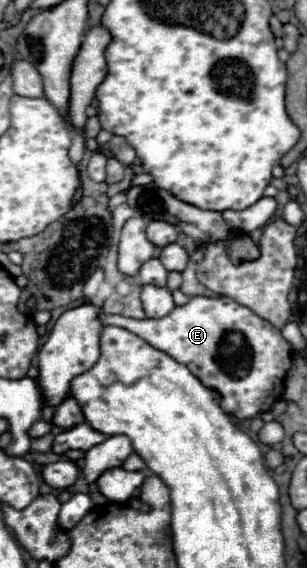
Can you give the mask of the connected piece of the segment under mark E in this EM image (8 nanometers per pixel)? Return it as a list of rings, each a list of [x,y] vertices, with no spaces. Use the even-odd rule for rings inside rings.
[[[191,296],[187,304],[175,306],[171,314],[159,320],[151,320],[151,318],[133,320],[133,318],[125,318],[119,314],[105,314],[105,312],[99,312],[99,320],[103,324],[123,326],[135,332],[157,350],[163,350],[165,354],[173,356],[177,362],[185,364],[205,386],[211,386],[221,394],[223,398],[221,408],[227,414],[235,414],[235,418],[239,420],[253,418],[255,414],[269,410],[275,398],[279,398],[283,392],[283,378],[287,374],[287,366],[291,366],[289,342],[283,338],[279,328],[265,322],[249,308],[239,306],[231,298]],[[231,330],[241,332],[249,348],[241,348],[235,358],[227,358],[223,368],[219,364],[217,350],[221,338]]]

